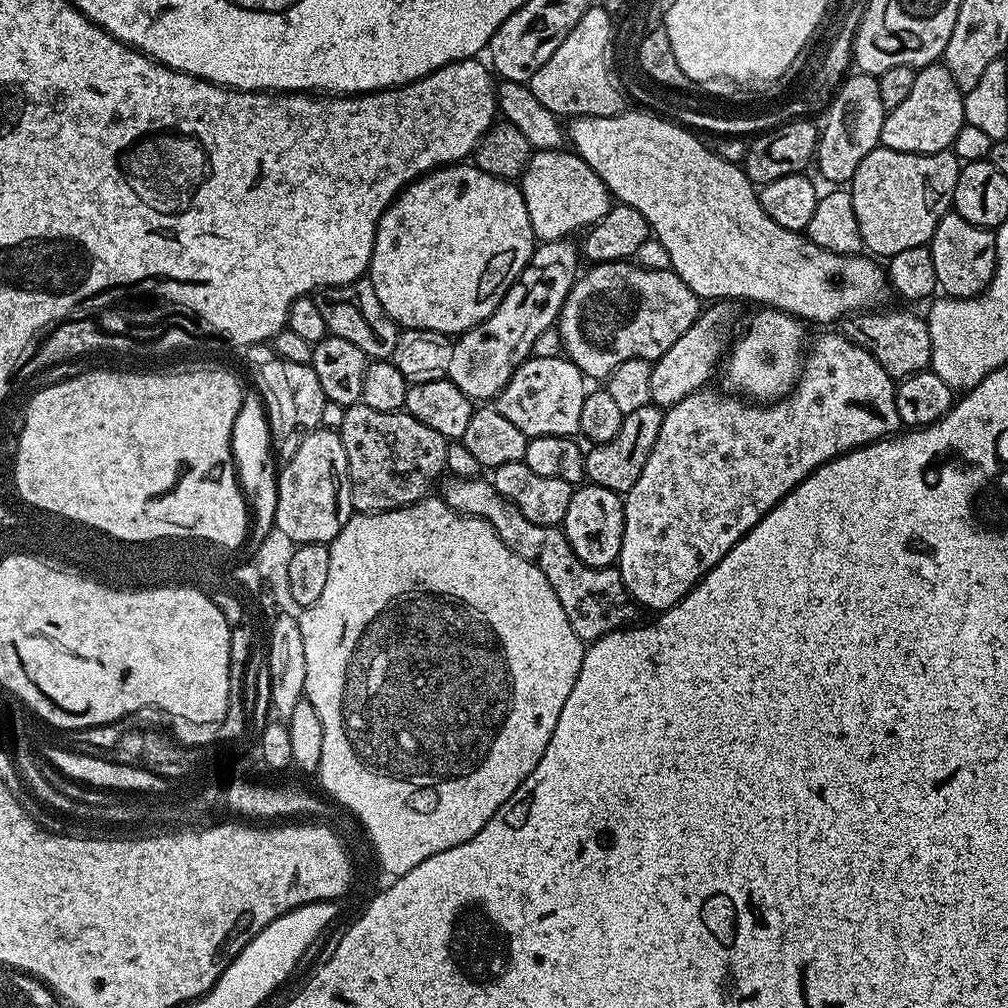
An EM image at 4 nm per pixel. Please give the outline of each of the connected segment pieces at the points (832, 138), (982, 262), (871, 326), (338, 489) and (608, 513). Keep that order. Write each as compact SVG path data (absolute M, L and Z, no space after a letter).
M869 74L849 75L831 97L824 128L819 129L818 143L814 148L814 161L828 180L851 181L862 158L881 143L886 110L878 92L877 77Z
M955 210L945 212L930 241L936 283L945 293L967 296L979 291L996 268L996 233L991 227L972 224Z
M884 308L881 312L856 310L843 317L843 335L859 344L871 354L893 378L903 378L911 372L925 369L932 356L930 330L923 315L915 316L904 308Z
M317 430L308 433L294 458L283 465L276 480L276 527L285 540L299 544L328 544L344 528L344 524L354 515L348 478L346 450L340 441L339 431Z
M585 483L585 488L577 487L570 498L570 506L566 506L566 514L562 531L570 542L574 554L591 568L606 568L617 563L622 546L622 530L624 529L624 502L619 492L611 492L601 484Z

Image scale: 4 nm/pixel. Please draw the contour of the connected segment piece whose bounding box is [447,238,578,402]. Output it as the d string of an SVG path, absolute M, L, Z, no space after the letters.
M561 238L551 242L537 243L532 253L530 271L525 270L520 273L519 280L500 299L500 305L496 307L496 311L488 319L477 324L475 328L469 328L467 332L459 333L455 337L447 379L452 380L454 386L458 386L458 390L462 390L462 394L466 394L469 400L473 402L488 402L499 396L502 389L508 385L516 366L527 360L530 353L535 349L532 347L535 346L536 339L551 324L553 327L557 323L560 307L563 306L564 299L568 296L568 292L572 289L572 284L576 281L578 275L576 268L578 248L577 245L575 248L570 241L571 239Z

